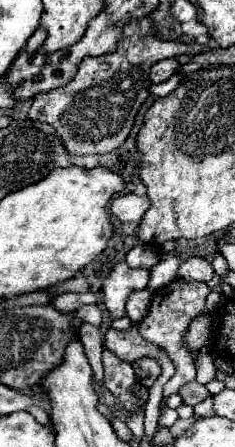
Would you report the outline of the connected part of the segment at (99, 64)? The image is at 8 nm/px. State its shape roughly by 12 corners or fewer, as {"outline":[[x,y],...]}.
{"outline":[[129,21],[115,53],[33,99],[69,155],[109,153],[149,97],[153,63],[207,47]]}

